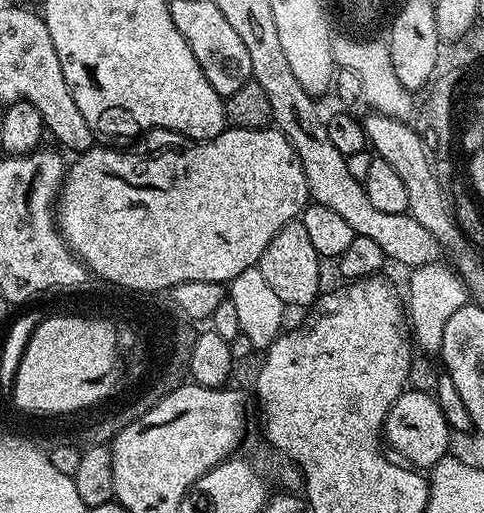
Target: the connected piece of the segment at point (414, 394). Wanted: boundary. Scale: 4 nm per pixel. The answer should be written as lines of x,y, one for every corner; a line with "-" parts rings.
413,387
406,388
389,408
383,437
388,448
390,450
393,448
392,452
402,462
421,471
429,471
451,449
451,430
443,411
440,410
436,396
432,392
424,393
423,390
413,389

